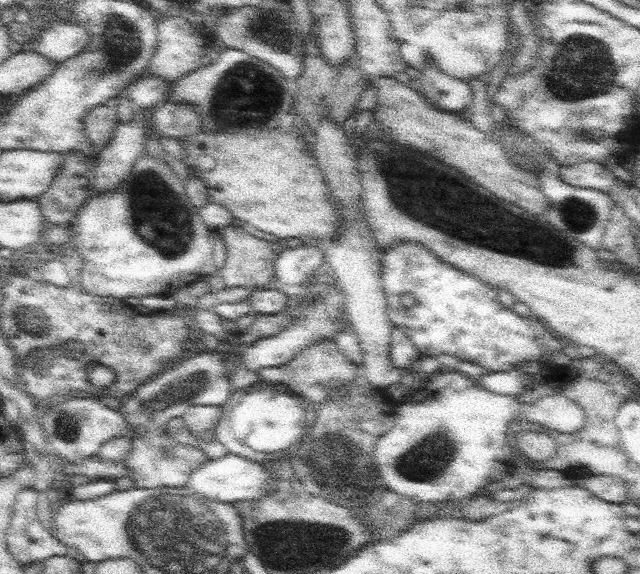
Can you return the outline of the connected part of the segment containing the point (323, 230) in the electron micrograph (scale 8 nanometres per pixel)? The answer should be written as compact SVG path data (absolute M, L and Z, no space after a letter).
M293 125L290 131L284 132L280 127L274 130L266 130L266 132L260 132L258 136L252 136L252 134L222 134L222 132L211 132L200 131L196 134L190 136L183 136L179 138L182 144L187 150L187 158L184 162L188 165L191 175L196 175L198 178L204 179L206 186L208 188L208 194L212 202L218 202L222 206L226 206L232 214L233 218L238 219L243 222L250 222L250 225L256 227L258 230L263 230L264 232L272 233L277 238L293 239L293 238L303 238L308 241L315 242L316 240L324 240L325 242L333 241L337 234L339 233L339 226L342 225L342 215L339 213L338 208L336 208L333 196L330 196L330 190L328 190L328 184L322 176L321 168L318 168L316 164L316 157L308 146L306 141L304 141L304 136L302 131L299 130L297 126Z

